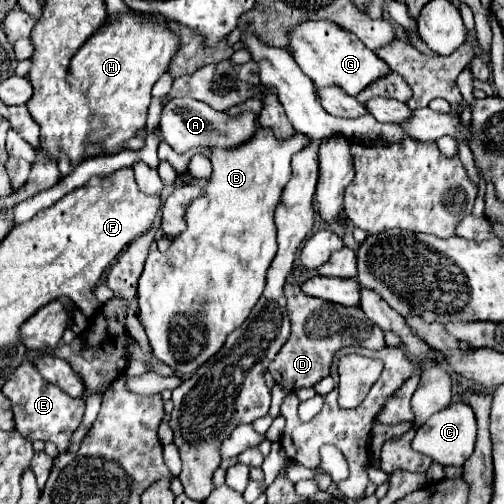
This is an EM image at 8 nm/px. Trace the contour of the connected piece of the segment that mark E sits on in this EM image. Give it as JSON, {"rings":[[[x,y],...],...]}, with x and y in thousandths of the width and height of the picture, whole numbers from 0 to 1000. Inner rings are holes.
{"rings":[[[56,714],[40,722],[32,738],[24,738],[24,750],[16,750],[16,762],[8,762],[4,782],[24,798],[32,853],[56,869],[56,873],[83,873],[83,877],[107,877],[119,897],[131,897],[139,885],[143,861],[155,853],[163,825],[167,825],[167,794],[151,794],[123,778],[111,762],[91,758],[71,726]]]}

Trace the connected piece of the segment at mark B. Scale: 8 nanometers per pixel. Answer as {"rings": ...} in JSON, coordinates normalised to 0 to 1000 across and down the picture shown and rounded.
{"rings":[[[516,254],[508,270],[464,298],[421,298],[421,353],[409,365],[409,385],[373,409],[373,452],[349,468],[329,500],[298,500],[286,540],[274,556],[274,631],[294,663],[302,702],[337,726],[345,738],[389,738],[417,714],[452,671],[456,659],[480,647],[496,615],[516,595],[528,567],[528,540],[548,508],[548,448],[544,413],[556,397],[560,369],[575,349],[579,310],[611,286],[587,266],[579,278],[548,278],[532,254]]]}

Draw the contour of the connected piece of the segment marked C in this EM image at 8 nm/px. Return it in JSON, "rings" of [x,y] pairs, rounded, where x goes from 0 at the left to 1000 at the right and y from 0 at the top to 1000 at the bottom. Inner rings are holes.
{"rings":[[[893,802],[889,810],[853,825],[825,857],[817,889],[853,905],[869,921],[921,921],[940,897],[944,877],[944,825],[929,802]]]}

